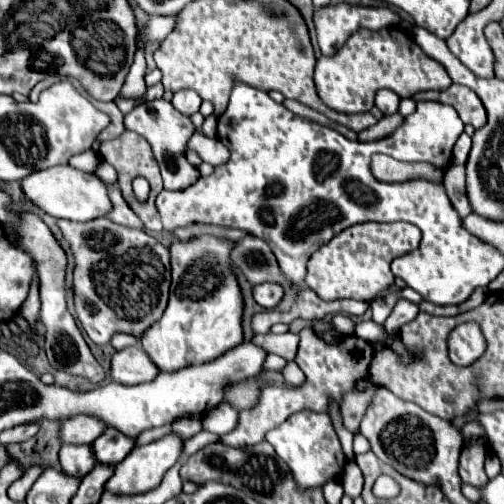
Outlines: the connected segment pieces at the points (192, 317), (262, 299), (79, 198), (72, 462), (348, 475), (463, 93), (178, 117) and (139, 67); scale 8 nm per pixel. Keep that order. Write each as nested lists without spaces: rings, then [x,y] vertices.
[[[199,235],[185,243],[171,243],[171,297],[169,305],[157,321],[141,337],[147,355],[161,371],[177,371],[189,365],[213,361],[221,353],[243,341],[243,293],[231,261],[235,241]]]
[[[259,283],[253,289],[255,301],[265,309],[275,309],[279,305],[279,301],[283,299],[283,293],[285,293],[285,289],[277,283]]]
[[[55,165],[37,173],[31,173],[21,181],[23,193],[37,203],[41,209],[45,209],[49,215],[57,219],[69,219],[77,223],[93,221],[97,217],[105,217],[111,211],[111,199],[107,195],[107,185],[95,175],[79,171],[71,165]]]
[[[63,443],[59,461],[63,471],[75,477],[85,477],[97,463],[91,445],[71,445],[71,443]]]
[[[355,460],[346,463],[342,473],[341,483],[346,495],[349,495],[353,499],[361,495],[364,478]]]
[[[451,85],[445,91],[417,93],[411,99],[413,101],[439,101],[439,103],[453,105],[457,109],[461,121],[465,125],[473,125],[475,129],[479,129],[487,121],[487,113],[483,109],[481,99],[469,87],[465,87],[465,85]]]
[[[157,99],[151,103],[137,105],[131,113],[125,115],[125,127],[129,131],[139,133],[143,139],[149,141],[151,149],[155,151],[155,159],[161,167],[165,189],[183,189],[199,179],[199,171],[185,157],[187,143],[189,143],[191,135],[197,131],[197,127],[191,123],[191,119],[187,115],[179,113],[169,101]]]
[[[139,35],[139,51],[135,53],[135,61],[125,77],[125,83],[123,83],[123,89],[119,93],[121,99],[143,99],[145,97],[145,91],[147,91],[147,85],[145,85],[145,59],[143,59],[143,47],[145,47],[145,41],[143,41],[143,35]]]

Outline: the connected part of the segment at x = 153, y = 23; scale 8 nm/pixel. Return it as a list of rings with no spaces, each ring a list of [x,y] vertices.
[[[153,15],[147,23],[147,39],[149,41],[161,41],[165,39],[173,29],[177,27],[177,15]]]

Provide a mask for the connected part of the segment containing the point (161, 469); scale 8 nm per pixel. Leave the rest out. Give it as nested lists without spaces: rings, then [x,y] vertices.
[[[169,433],[167,437],[159,439],[159,441],[153,441],[153,443],[147,443],[147,445],[141,445],[137,449],[133,449],[133,453],[129,453],[129,457],[125,457],[125,461],[117,463],[115,465],[115,473],[113,477],[107,481],[107,487],[109,491],[113,493],[127,493],[127,495],[135,495],[135,493],[145,493],[145,491],[151,491],[155,489],[163,475],[179,461],[179,457],[183,455],[183,439],[181,435],[177,433]]]

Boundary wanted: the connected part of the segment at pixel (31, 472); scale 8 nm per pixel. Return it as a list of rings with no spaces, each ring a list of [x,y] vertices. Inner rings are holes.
[[[35,465],[35,467],[29,467],[27,469],[27,473],[21,477],[21,479],[17,479],[11,487],[9,487],[9,497],[11,499],[15,499],[15,501],[23,501],[25,499],[25,495],[27,495],[27,489],[31,489],[31,485],[35,483],[35,479],[43,473],[43,465]]]

